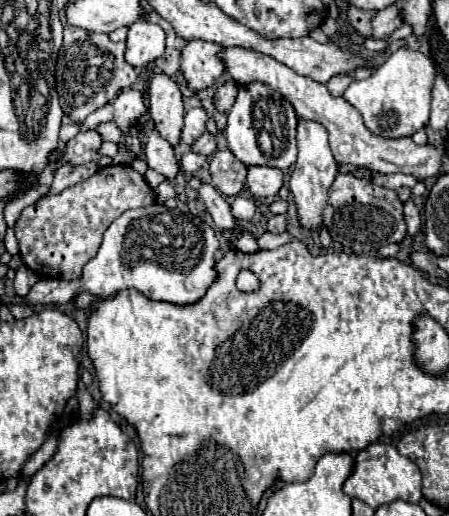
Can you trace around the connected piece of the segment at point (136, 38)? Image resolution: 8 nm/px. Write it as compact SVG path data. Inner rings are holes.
M138 19L128 29L126 61L132 67L146 67L164 53L164 31L160 25Z

